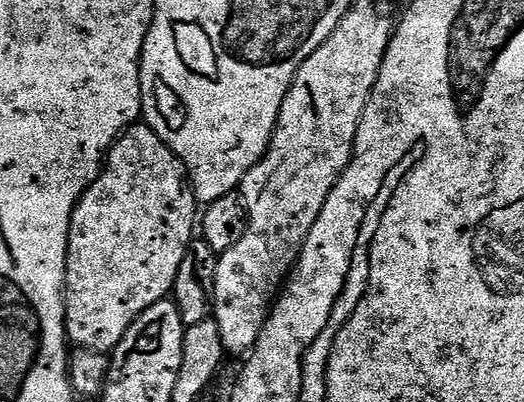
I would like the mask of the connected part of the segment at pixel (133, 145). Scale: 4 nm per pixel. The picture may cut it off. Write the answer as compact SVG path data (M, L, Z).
M131 125L107 153L101 173L86 188L70 220L64 290L67 338L75 346L109 354L144 310L171 296L180 263L195 233L196 202L185 163L149 125Z

